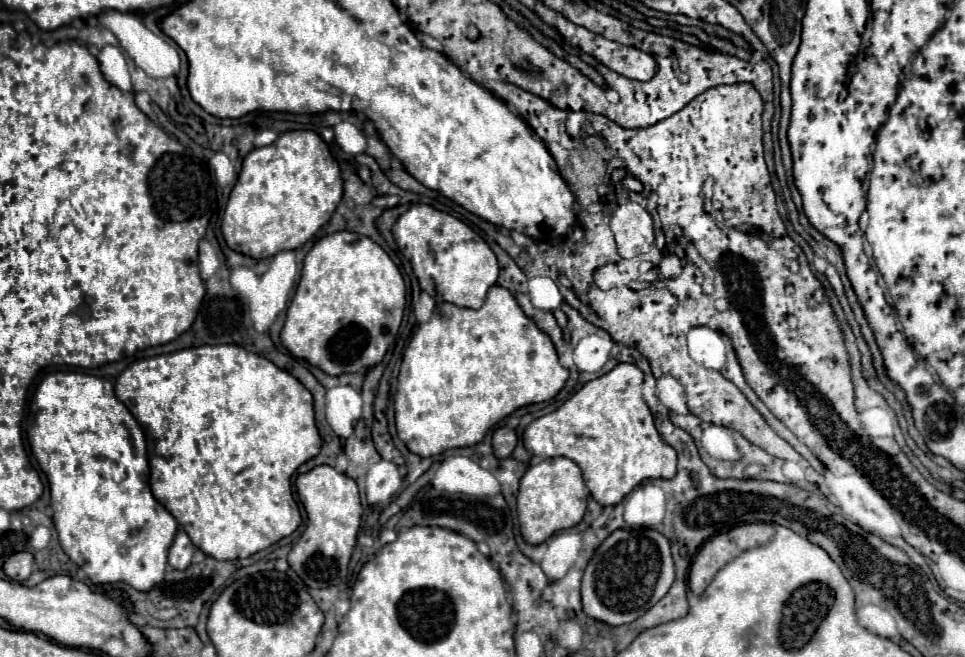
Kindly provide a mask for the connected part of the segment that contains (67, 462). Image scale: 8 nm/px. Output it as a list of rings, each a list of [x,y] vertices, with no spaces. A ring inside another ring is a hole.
[[[75,371],[48,374],[40,382],[34,400],[38,412],[26,434],[50,484],[50,506],[54,510],[52,520],[62,550],[94,584],[124,582],[136,590],[150,590],[154,584],[160,584],[178,522],[150,492],[146,438],[136,418],[116,398],[114,386],[108,380]]]

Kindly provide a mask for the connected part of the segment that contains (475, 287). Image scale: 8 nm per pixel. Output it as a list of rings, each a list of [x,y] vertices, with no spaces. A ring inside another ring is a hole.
[[[414,204],[392,228],[400,252],[410,260],[424,292],[436,302],[452,302],[460,308],[480,308],[490,286],[498,278],[498,262],[490,246],[462,220],[434,210],[428,204]]]

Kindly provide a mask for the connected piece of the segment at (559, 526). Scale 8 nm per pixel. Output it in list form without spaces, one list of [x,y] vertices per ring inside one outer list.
[[[548,458],[532,464],[518,490],[518,522],[520,532],[528,544],[542,544],[554,532],[576,526],[586,512],[588,490],[582,480],[580,468],[570,458]]]

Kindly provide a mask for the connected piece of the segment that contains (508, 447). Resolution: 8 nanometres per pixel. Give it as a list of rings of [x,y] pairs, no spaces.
[[[504,426],[494,430],[494,434],[492,434],[492,448],[494,448],[496,458],[508,458],[512,454],[514,446],[516,446],[516,440],[518,440],[516,434],[512,430],[504,428]]]

